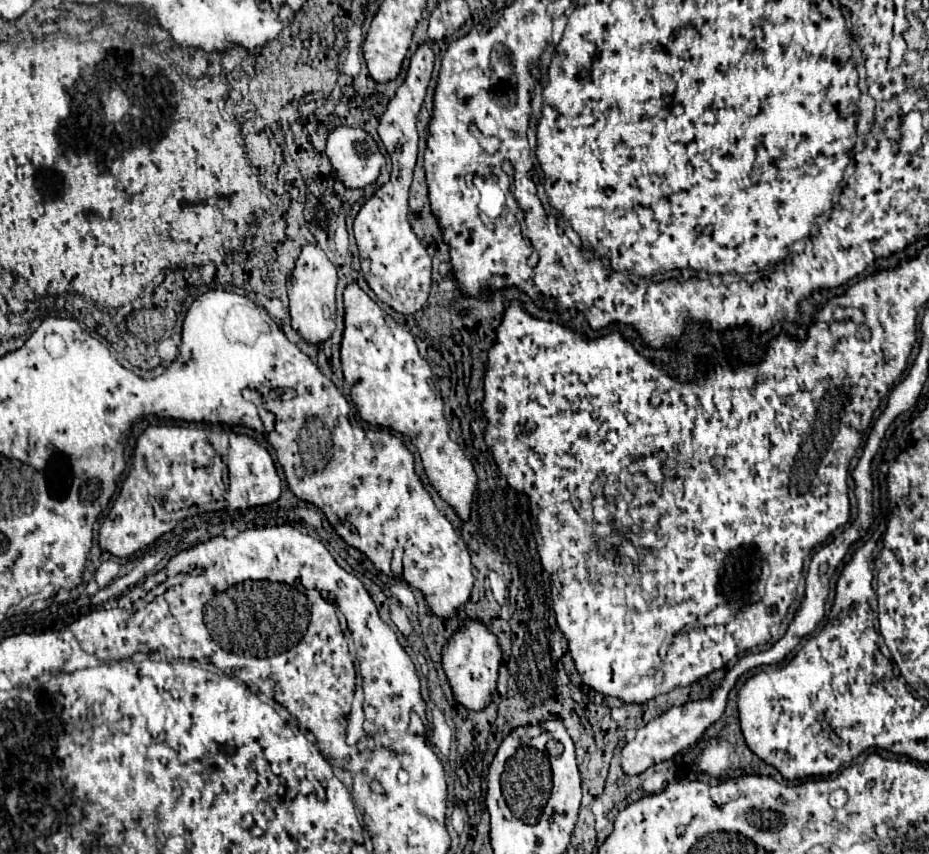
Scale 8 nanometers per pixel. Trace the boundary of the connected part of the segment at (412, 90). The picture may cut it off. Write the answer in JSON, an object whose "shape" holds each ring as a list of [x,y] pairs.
{"shape":[[[421,44],[411,58],[409,72],[395,98],[389,102],[385,114],[381,116],[379,136],[391,156],[393,172],[391,180],[381,186],[359,210],[353,232],[361,254],[361,270],[381,302],[391,306],[399,314],[415,314],[423,308],[431,288],[431,258],[421,246],[419,238],[413,234],[407,220],[407,192],[413,178],[413,166],[417,160],[417,128],[415,118],[423,104],[427,84],[433,72],[433,50],[429,44]]]}

